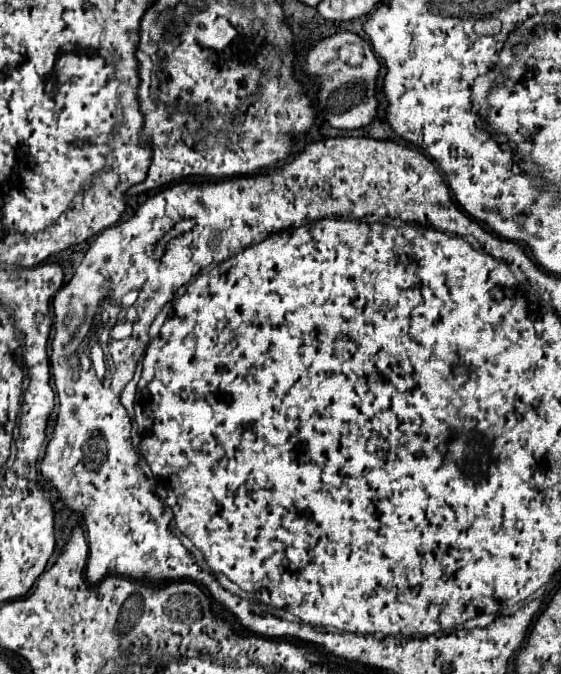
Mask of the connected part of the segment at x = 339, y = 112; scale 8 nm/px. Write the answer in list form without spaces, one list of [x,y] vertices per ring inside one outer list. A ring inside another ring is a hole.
[[[338,32],[334,36],[324,38],[322,42],[318,42],[306,58],[306,72],[314,74],[320,78],[320,94],[318,94],[318,112],[334,126],[334,128],[344,128],[344,130],[354,130],[354,128],[362,128],[368,126],[370,122],[374,122],[374,118],[378,116],[378,76],[380,76],[380,62],[376,58],[376,54],[372,52],[372,46],[360,38],[354,32]],[[344,44],[360,44],[364,48],[364,62],[360,66],[346,66],[344,62],[340,62],[338,58],[338,50]]]

